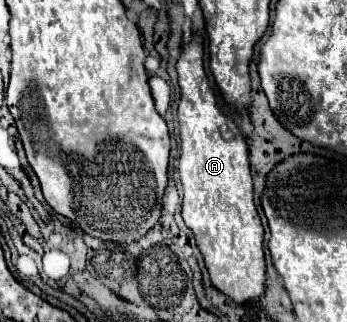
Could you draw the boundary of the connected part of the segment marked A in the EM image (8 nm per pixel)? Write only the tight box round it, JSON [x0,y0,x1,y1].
[176,35,264,305]

